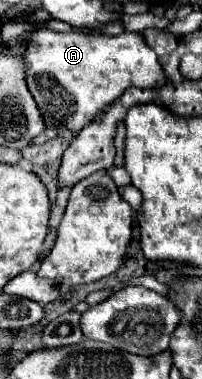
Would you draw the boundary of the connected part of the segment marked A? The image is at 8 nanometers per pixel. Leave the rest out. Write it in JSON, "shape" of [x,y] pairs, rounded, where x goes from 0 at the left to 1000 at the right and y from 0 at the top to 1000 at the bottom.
{"shape":[[[188,77],[158,82],[139,98],[139,124],[119,135],[119,161],[139,172],[129,182],[129,219],[158,245],[158,256],[188,272],[198,298],[218,303],[228,325],[297,325],[337,335],[366,356],[426,335],[455,309],[495,293],[515,293],[525,277],[545,277],[564,261],[584,261],[634,230],[782,230],[812,224],[812,187],[782,166],[772,140],[713,113],[713,98],[693,87],[634,87],[545,98],[545,92],[426,92],[406,82],[356,87],[287,87],[257,77]]]}

